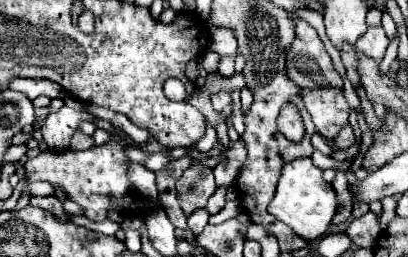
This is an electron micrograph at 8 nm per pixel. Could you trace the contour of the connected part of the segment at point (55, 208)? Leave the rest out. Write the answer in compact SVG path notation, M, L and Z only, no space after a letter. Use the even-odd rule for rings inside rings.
M48 195L48 197L32 197L32 199L30 199L30 205L40 207L40 209L44 209L44 211L50 211L50 213L54 213L58 219L66 221L66 213L64 213L64 209L62 209L62 203L60 203L54 195Z

